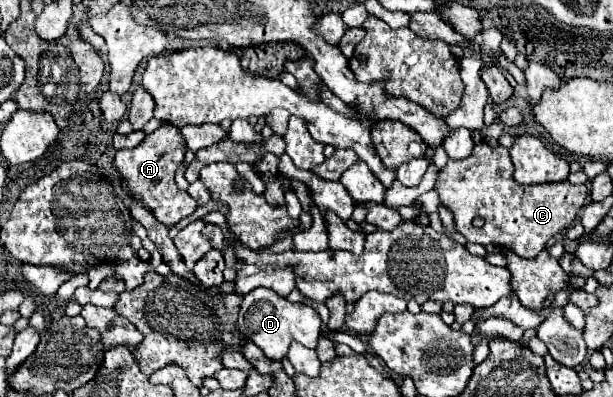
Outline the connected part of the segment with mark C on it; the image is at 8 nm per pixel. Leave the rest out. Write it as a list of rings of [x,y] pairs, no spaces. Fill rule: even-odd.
[[[482,142],[482,144],[474,146],[474,150],[468,158],[448,160],[448,164],[438,172],[434,190],[440,196],[440,204],[452,212],[456,230],[462,236],[466,236],[468,242],[476,242],[482,246],[488,246],[488,244],[508,246],[522,258],[534,258],[536,254],[540,254],[544,250],[546,242],[552,236],[566,230],[574,222],[576,214],[586,204],[588,188],[586,188],[586,184],[570,184],[570,182],[556,182],[556,184],[546,184],[546,186],[522,186],[522,184],[514,182],[512,172],[514,172],[514,166],[510,162],[508,150],[500,144],[496,148],[492,148],[486,142]],[[478,216],[484,218],[484,228],[472,226],[472,220]]]

